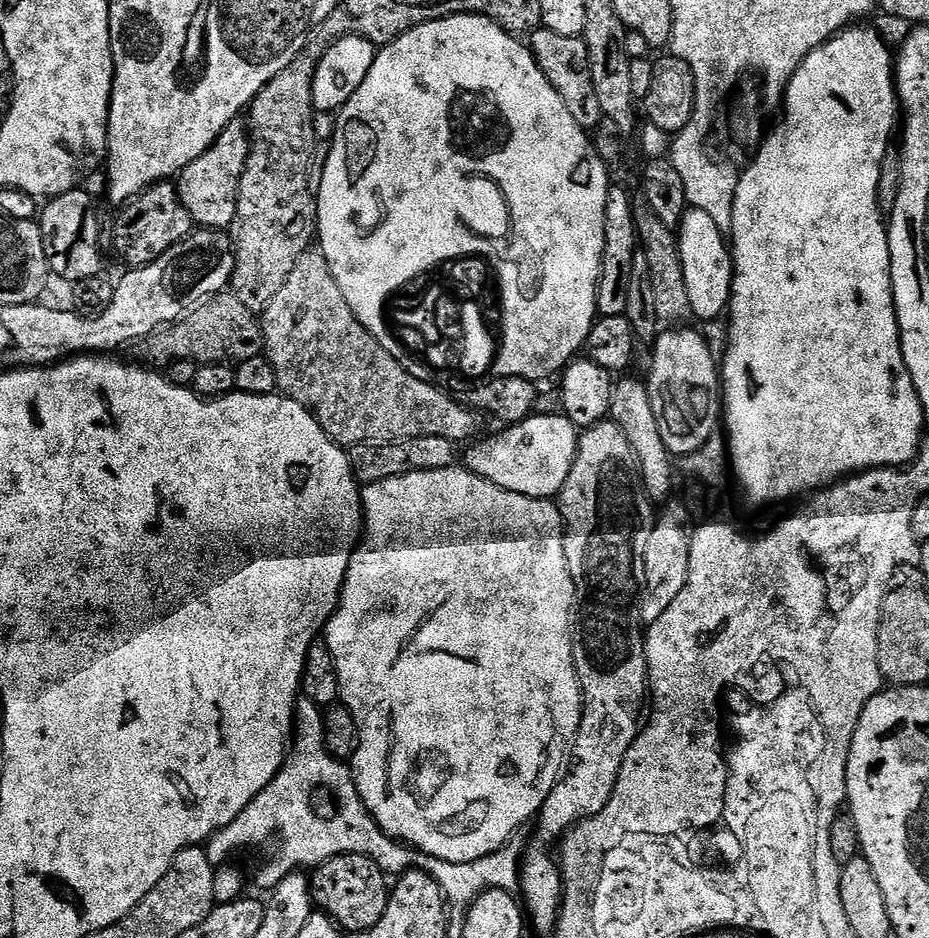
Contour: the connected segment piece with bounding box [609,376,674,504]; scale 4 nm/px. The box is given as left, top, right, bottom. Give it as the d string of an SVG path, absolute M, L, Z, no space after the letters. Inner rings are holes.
M621 377L622 380L617 379L613 385L609 415L616 424L623 426L624 433L634 447L635 456L639 459L640 478L645 495L653 503L660 504L673 495L674 466L672 461L674 460L662 438L647 383L643 379L626 377Z

